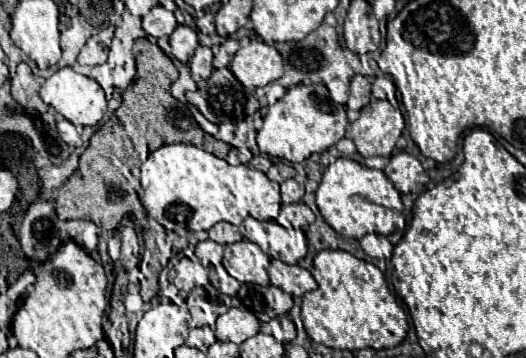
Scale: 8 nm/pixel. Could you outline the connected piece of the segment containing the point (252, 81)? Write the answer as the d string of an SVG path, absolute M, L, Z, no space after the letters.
M260 37L243 38L229 69L243 87L263 87L283 77L283 59L279 51Z

